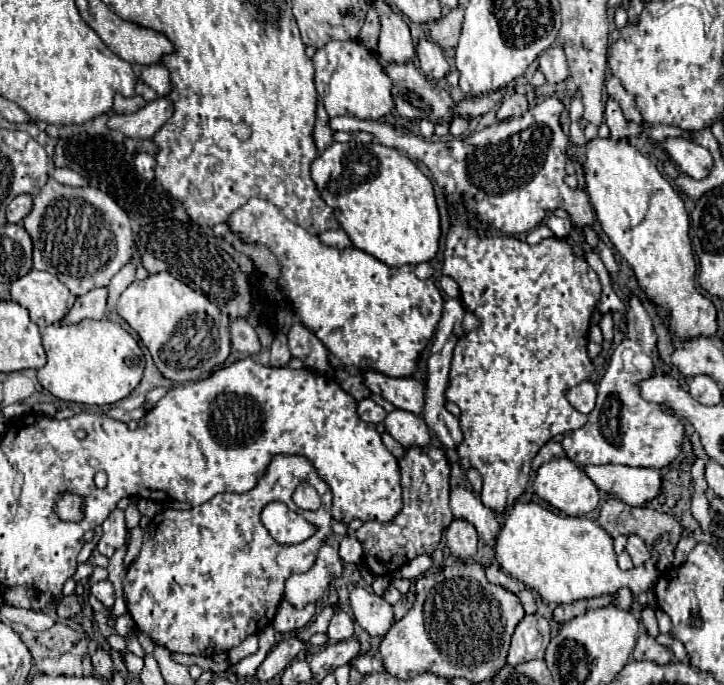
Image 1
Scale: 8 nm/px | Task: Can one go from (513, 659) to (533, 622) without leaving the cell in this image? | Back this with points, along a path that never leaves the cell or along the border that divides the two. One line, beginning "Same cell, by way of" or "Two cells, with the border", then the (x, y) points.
Same cell, by way of (518, 634)

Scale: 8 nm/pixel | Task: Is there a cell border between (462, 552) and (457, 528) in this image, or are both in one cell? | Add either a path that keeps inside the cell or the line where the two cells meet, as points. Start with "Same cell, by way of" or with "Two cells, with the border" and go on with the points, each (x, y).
Same cell, by way of (453, 539)

